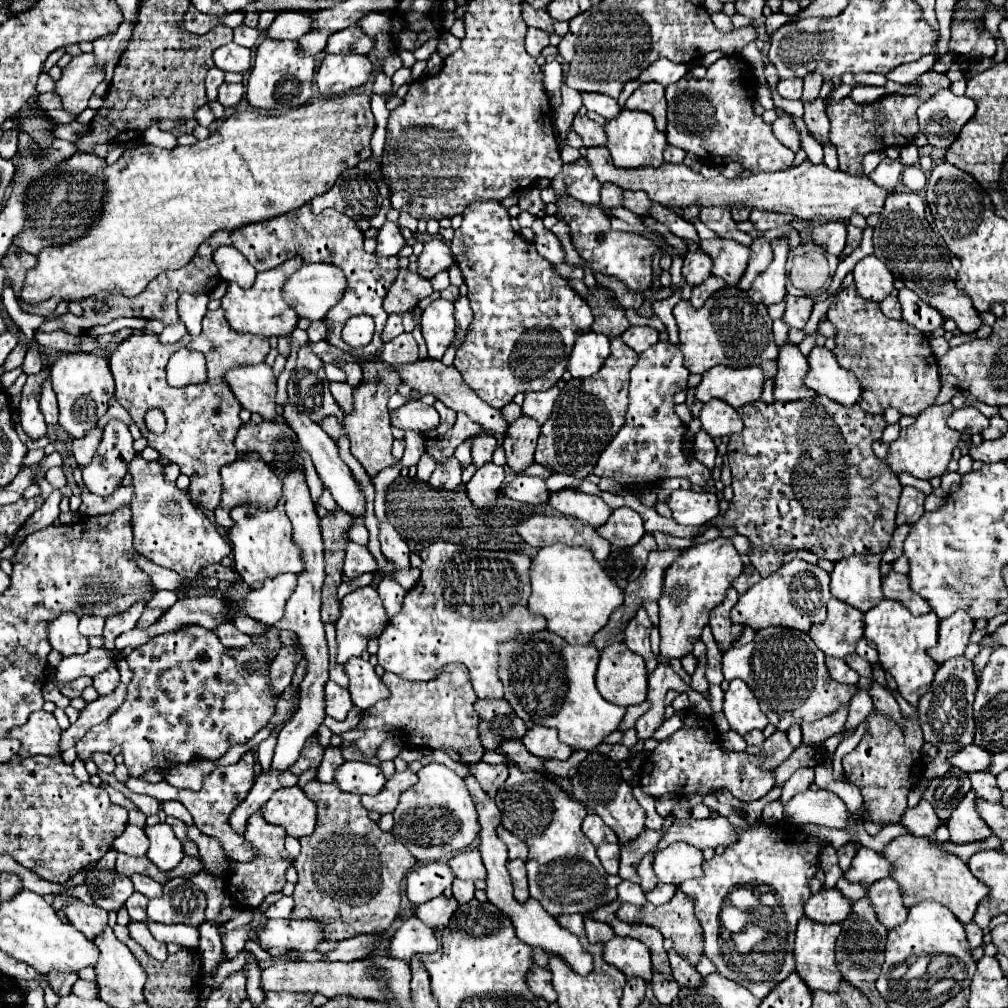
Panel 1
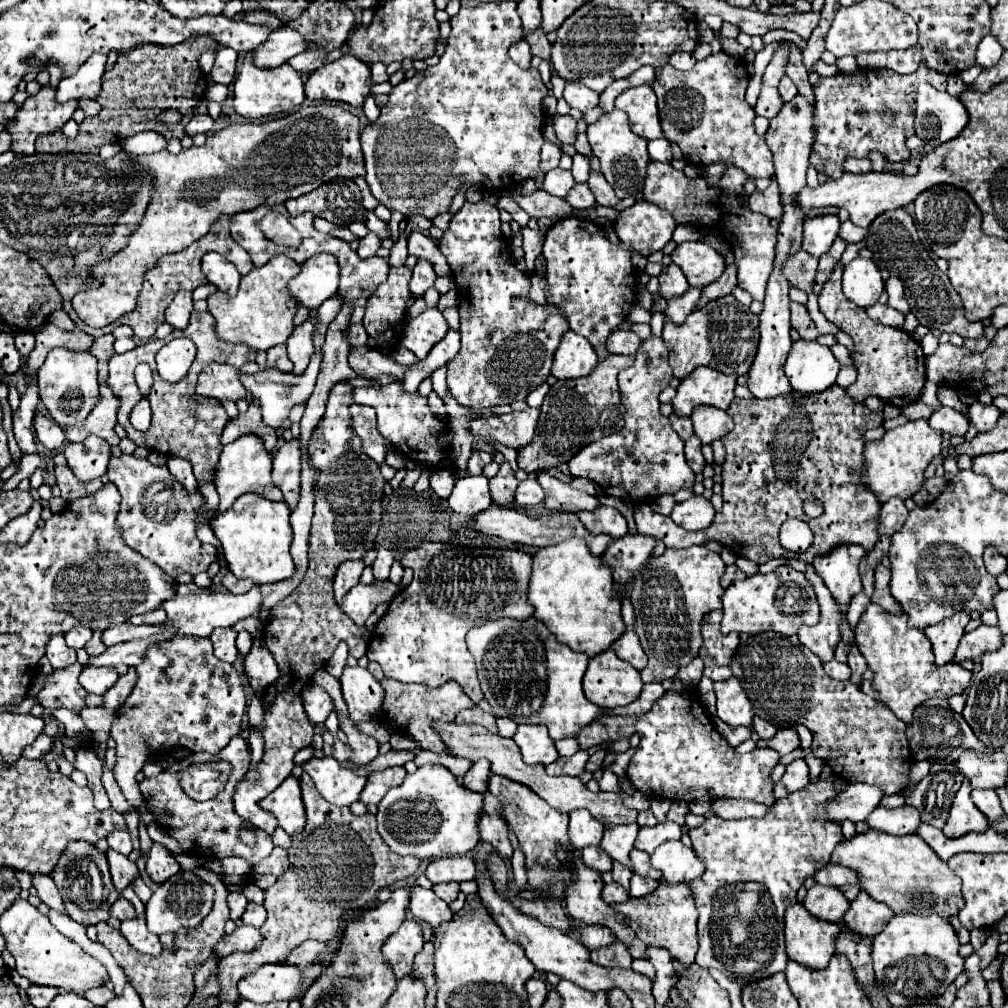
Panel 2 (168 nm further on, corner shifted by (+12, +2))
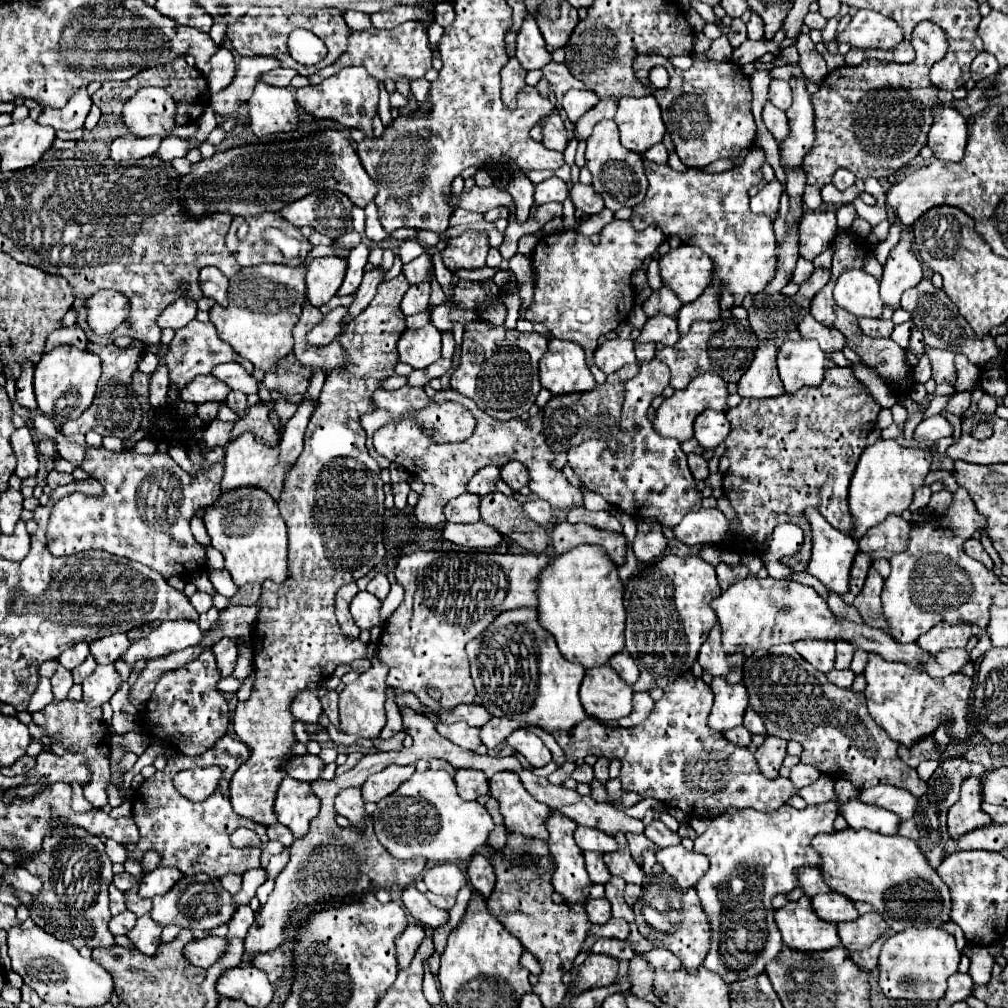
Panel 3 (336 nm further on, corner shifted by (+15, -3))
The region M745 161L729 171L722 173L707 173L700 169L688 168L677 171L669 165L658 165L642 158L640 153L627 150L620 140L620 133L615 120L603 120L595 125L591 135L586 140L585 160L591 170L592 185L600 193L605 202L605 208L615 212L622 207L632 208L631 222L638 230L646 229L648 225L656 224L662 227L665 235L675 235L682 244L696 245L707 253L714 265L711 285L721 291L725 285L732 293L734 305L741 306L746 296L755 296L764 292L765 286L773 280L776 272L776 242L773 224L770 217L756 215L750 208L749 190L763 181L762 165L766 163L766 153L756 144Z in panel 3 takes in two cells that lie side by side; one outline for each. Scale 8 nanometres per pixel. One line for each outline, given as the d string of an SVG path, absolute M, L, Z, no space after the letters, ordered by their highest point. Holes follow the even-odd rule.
M603 120L595 125L586 140L585 160L591 170L592 185L602 195L605 208L615 212L622 207L635 207L644 199L648 187L644 158L640 153L623 147L615 120Z
M756 144L750 147L751 151L745 161L729 171L722 173L707 173L700 169L688 168L686 171L677 171L669 165L658 165L644 160L645 175L648 179L647 194L641 203L632 207L631 222L638 230L646 229L648 225L656 224L662 227L665 235L675 235L682 244L696 245L707 253L714 265L711 285L721 291L725 285L732 293L734 305L741 306L746 296L755 296L764 292L765 286L773 280L776 272L776 242L773 224L770 217L756 215L750 208L749 190L763 181L762 165L766 163L766 153Z

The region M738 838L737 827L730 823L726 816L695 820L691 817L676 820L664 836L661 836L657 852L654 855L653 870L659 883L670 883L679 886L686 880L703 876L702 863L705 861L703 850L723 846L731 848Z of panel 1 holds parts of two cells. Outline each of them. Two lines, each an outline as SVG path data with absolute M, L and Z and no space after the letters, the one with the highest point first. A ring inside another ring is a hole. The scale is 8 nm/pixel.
M717 815L714 818L695 820L691 817L676 820L664 836L661 836L658 849L668 844L681 841L688 843L699 850L723 846L731 848L738 838L737 827L730 823L726 816Z
M676 841L667 847L657 849L654 855L653 870L659 883L670 883L679 886L686 880L703 876L703 850Z

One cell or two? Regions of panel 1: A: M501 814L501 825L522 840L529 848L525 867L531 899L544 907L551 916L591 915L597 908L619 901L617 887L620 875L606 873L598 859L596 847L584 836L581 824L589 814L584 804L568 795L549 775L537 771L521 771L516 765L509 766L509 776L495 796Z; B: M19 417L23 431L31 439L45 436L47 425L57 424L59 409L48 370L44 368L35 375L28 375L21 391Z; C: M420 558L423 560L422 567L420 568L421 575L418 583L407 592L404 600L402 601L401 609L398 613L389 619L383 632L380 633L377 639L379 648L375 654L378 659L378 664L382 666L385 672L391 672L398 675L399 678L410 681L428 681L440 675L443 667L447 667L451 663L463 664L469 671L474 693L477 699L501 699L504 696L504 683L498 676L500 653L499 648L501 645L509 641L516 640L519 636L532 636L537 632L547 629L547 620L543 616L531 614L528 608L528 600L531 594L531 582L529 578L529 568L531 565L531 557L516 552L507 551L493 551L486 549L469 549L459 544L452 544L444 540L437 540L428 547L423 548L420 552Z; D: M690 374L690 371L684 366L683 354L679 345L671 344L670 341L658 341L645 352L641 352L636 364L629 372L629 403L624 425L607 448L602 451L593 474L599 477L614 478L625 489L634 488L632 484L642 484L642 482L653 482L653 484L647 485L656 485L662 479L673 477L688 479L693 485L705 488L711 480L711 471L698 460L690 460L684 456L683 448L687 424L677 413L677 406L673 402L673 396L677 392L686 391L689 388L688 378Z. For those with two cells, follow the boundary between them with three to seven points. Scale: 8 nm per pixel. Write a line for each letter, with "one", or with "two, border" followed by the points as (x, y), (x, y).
A: one
B: two, border (47, 378), (41, 384), (38, 401), (39, 409), (47, 424)
C: one
D: one

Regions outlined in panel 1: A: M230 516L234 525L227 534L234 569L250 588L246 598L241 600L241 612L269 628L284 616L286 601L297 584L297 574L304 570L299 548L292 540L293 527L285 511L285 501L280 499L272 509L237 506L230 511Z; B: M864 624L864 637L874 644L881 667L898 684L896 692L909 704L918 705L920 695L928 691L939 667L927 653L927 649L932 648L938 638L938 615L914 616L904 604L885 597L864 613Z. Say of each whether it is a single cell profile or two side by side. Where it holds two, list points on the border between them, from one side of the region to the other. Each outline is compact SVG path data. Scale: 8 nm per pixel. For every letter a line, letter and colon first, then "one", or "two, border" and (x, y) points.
A: two, border (296, 574), (292, 572), (280, 573), (269, 577), (260, 587), (250, 589)
B: one

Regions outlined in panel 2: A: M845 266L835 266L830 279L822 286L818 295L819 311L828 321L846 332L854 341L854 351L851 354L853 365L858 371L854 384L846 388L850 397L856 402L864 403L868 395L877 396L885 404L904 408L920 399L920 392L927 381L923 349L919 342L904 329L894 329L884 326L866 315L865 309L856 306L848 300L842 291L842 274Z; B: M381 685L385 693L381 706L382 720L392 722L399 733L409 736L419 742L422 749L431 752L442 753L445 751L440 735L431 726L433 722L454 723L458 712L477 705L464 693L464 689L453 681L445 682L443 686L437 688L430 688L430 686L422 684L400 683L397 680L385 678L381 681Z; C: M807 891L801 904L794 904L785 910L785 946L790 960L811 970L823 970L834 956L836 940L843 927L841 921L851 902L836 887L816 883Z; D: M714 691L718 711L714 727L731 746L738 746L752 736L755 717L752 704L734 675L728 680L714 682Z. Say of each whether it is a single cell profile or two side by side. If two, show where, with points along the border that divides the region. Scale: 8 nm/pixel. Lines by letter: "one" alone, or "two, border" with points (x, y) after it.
A: one
B: one
C: two, border (802, 903), (813, 915), (821, 919), (840, 923)
D: two, border (718, 718), (731, 726), (742, 725), (750, 727)

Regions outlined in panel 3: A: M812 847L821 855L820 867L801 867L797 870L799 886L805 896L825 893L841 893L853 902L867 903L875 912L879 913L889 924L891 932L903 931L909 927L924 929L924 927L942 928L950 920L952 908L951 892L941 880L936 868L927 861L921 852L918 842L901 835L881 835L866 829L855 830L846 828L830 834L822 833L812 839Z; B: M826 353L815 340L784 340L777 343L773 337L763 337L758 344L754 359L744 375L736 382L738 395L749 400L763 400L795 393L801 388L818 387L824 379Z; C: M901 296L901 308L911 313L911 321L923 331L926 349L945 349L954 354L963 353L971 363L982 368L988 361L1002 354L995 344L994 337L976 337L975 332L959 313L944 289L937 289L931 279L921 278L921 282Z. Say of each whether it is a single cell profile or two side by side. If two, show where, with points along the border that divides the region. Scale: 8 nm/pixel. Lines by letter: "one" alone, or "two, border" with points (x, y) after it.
A: two, border (820, 867), (824, 880), (834, 891)
B: two, border (779, 343), (776, 353), (777, 372), (786, 391)
C: one

